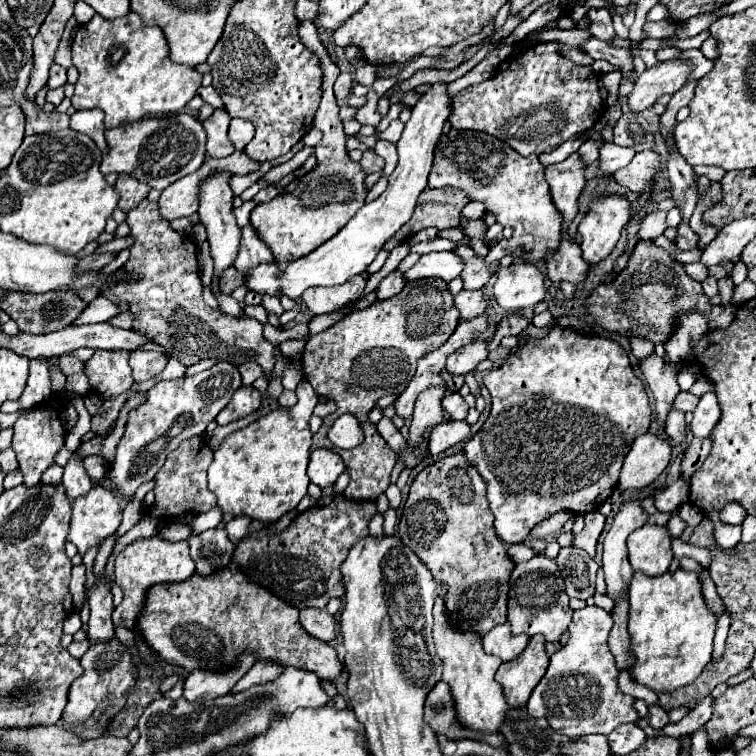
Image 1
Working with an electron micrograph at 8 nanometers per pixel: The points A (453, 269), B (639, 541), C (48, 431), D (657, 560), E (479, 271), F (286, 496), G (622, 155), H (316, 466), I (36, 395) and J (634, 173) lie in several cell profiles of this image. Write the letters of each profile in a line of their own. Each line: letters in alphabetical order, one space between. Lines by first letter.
A
B D
C
E
F
G
H
I
J

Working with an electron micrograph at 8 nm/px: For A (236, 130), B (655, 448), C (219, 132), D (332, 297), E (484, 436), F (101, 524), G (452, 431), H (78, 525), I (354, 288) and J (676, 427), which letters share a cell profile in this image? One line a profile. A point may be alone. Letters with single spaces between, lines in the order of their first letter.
A
B
C
D I
E
F H
G
J

